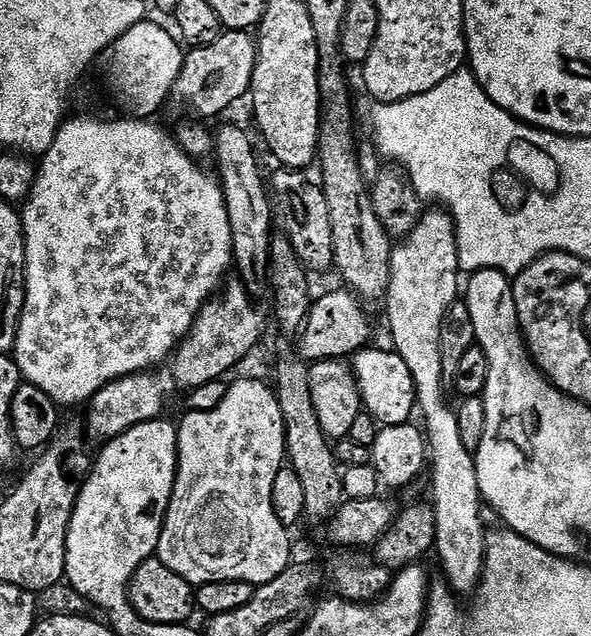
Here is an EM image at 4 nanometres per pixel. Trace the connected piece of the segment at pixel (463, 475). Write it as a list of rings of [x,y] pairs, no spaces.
[[[430,208],[422,214],[419,222],[412,228],[409,235],[401,239],[390,251],[390,287],[384,299],[386,318],[390,321],[390,334],[394,337],[392,350],[403,358],[415,381],[417,409],[422,412],[421,425],[428,443],[428,478],[434,489],[434,550],[438,554],[438,562],[442,565],[441,577],[455,595],[473,595],[482,581],[482,565],[486,559],[486,535],[482,530],[482,510],[484,499],[478,487],[478,463],[475,455],[464,448],[460,441],[460,424],[453,405],[446,406],[442,396],[442,357],[440,356],[440,324],[444,324],[444,316],[452,304],[459,301],[460,282],[458,277],[458,234],[454,231],[454,220],[442,208]]]

